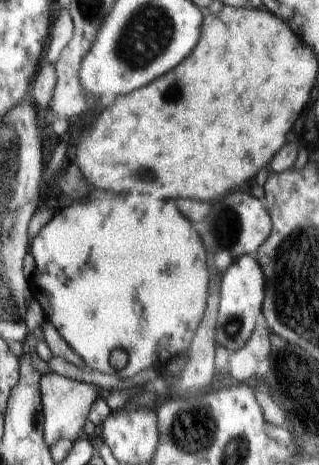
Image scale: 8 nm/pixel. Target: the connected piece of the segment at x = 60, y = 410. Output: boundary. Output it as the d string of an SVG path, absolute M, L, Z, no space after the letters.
M55 372L43 374L40 379L40 394L44 411L43 429L44 440L50 448L61 438L70 439L73 443L81 435L79 427L87 421L87 409L93 405L97 393L91 384L60 376Z

